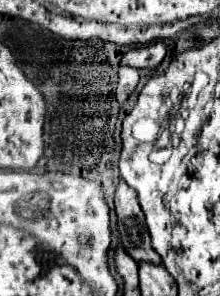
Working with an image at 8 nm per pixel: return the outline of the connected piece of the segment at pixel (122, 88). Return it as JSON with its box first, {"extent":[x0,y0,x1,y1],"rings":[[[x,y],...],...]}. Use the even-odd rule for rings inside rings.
{"extent":[116,66,138,104],"rings":[[[120,66],[118,72],[118,86],[116,86],[116,100],[122,104],[134,90],[138,84],[138,70],[136,68],[128,68],[128,66]]]}

